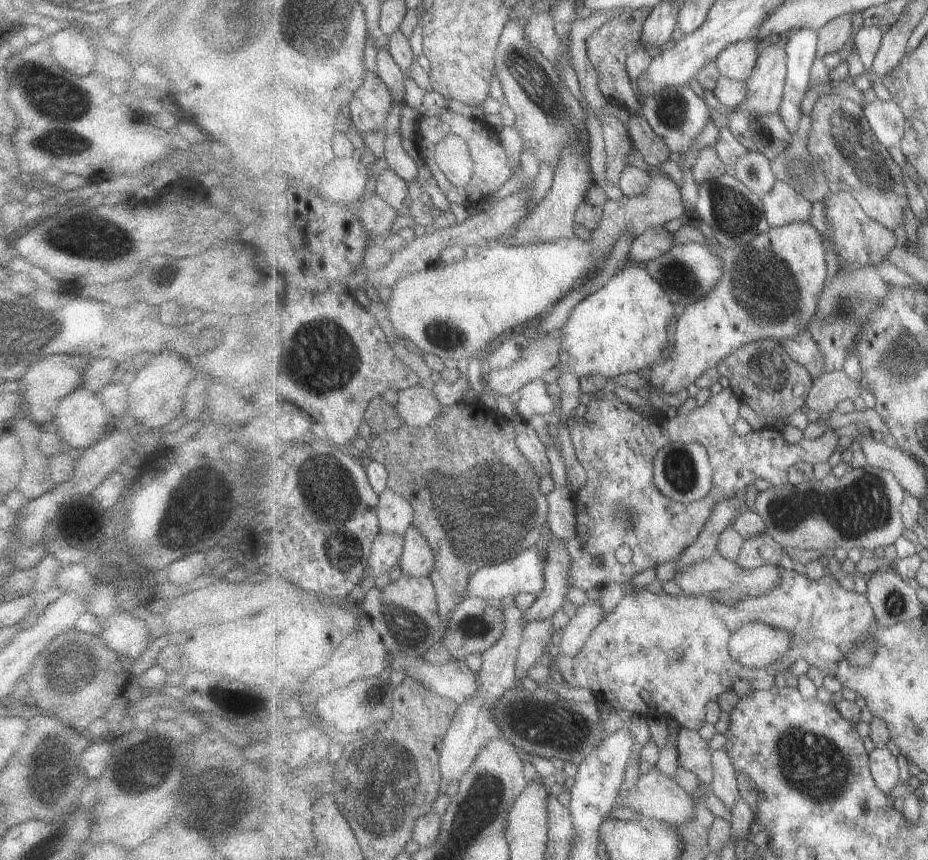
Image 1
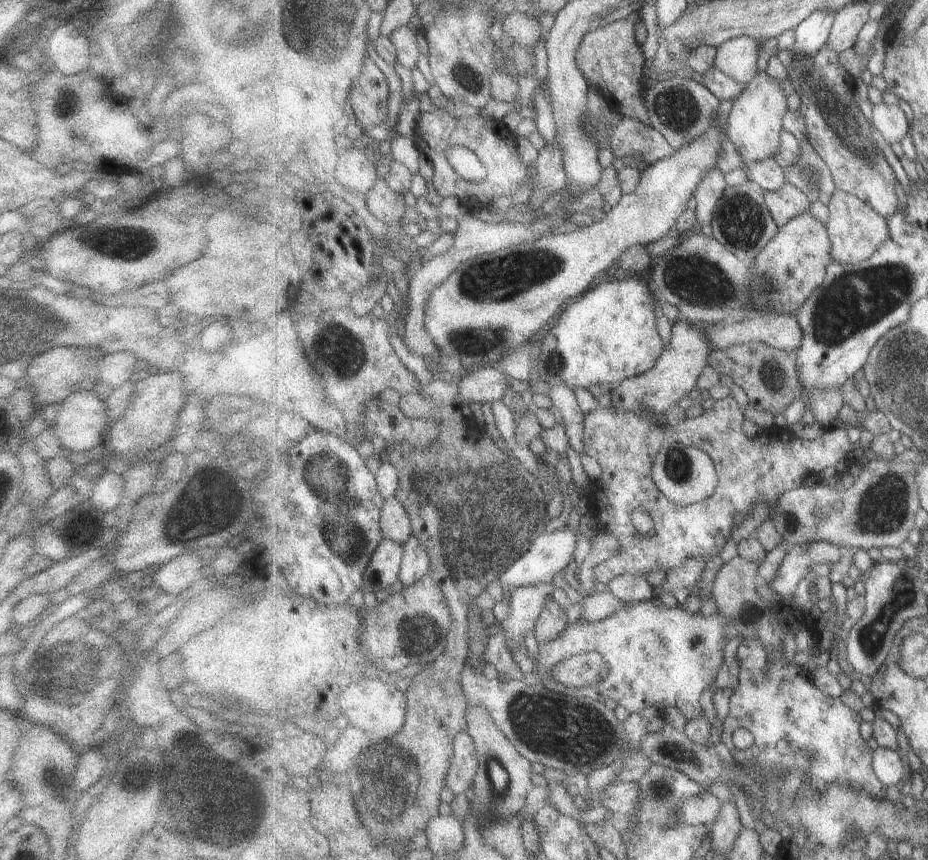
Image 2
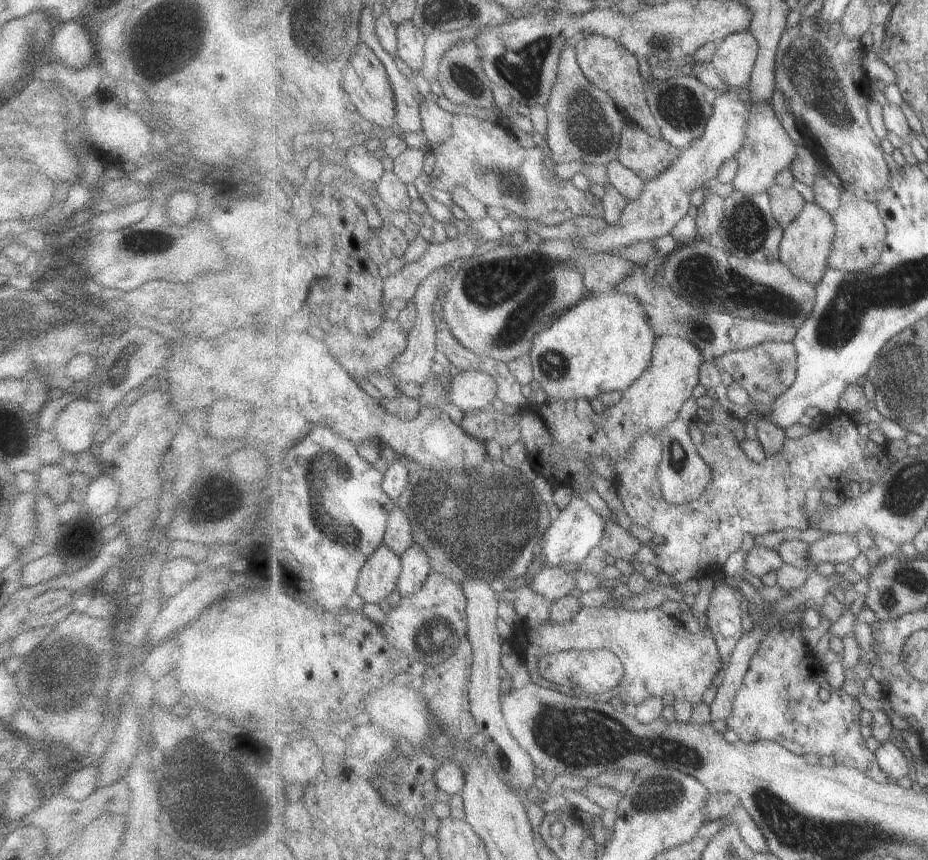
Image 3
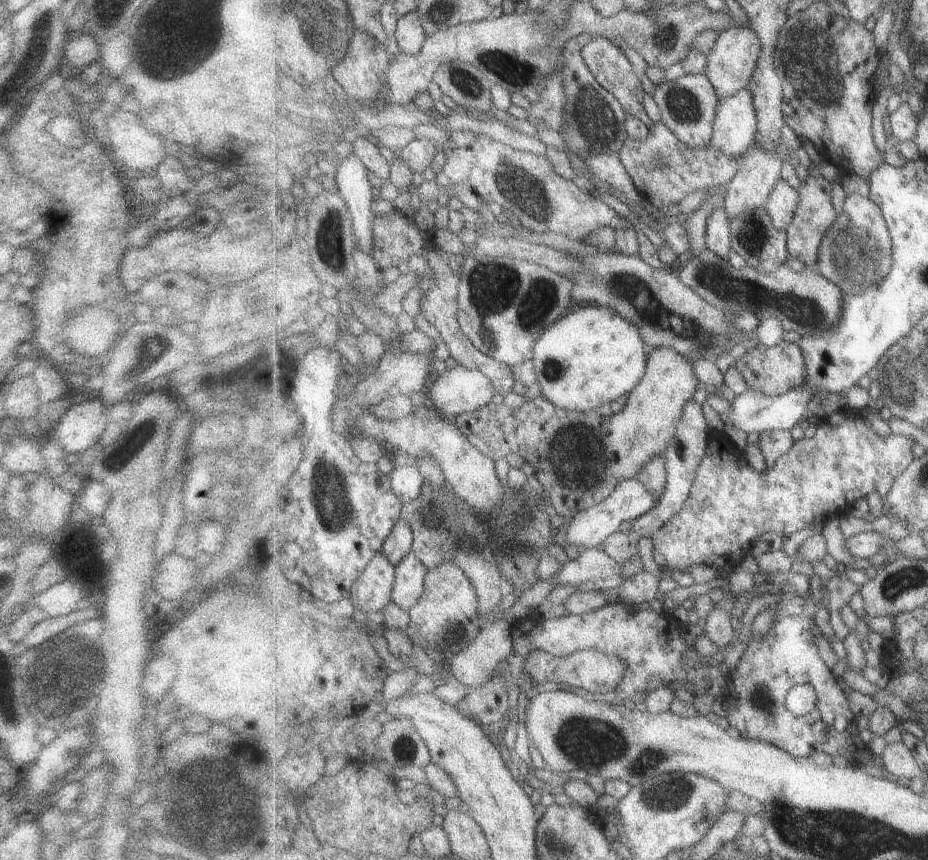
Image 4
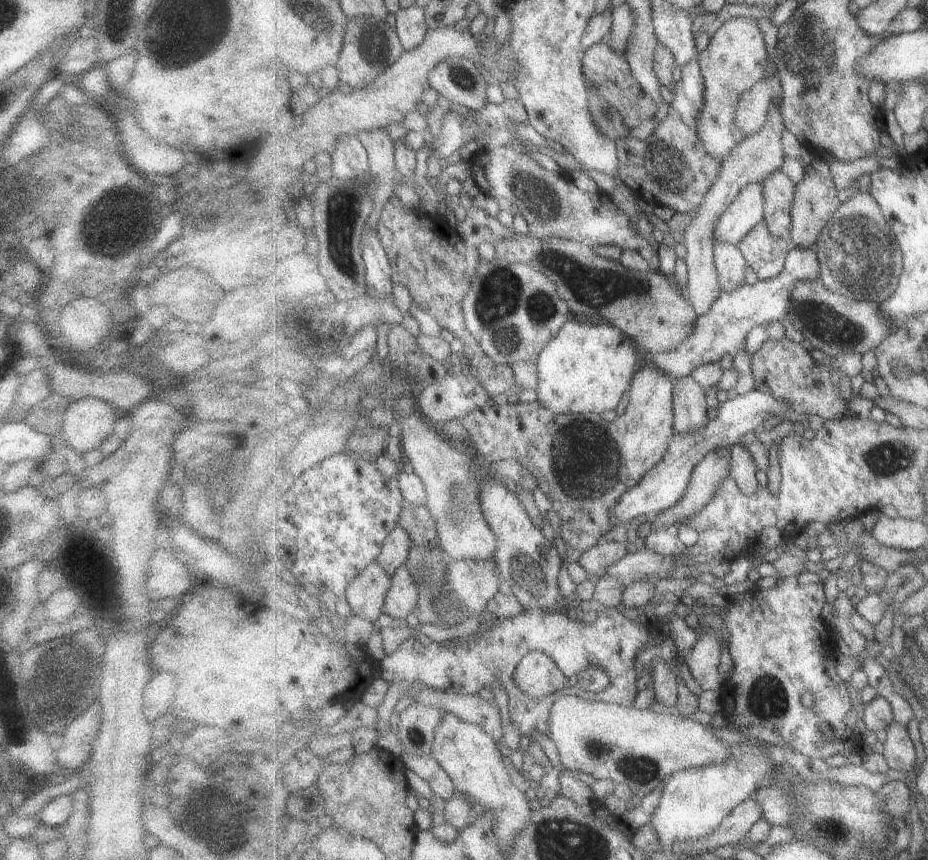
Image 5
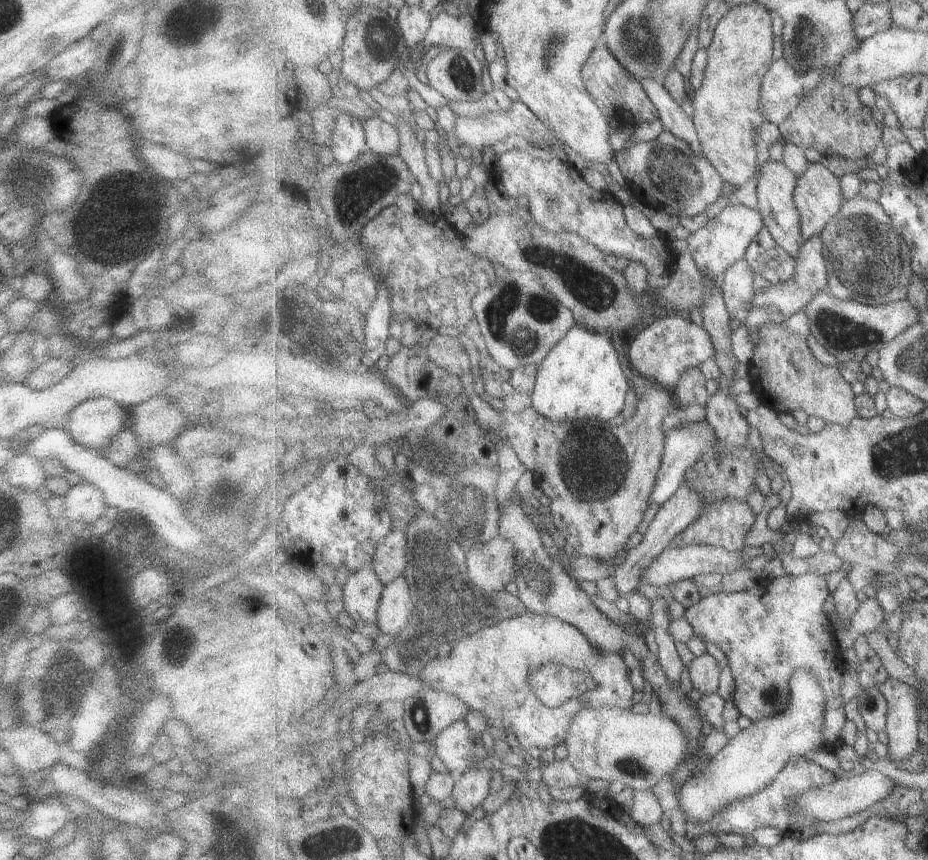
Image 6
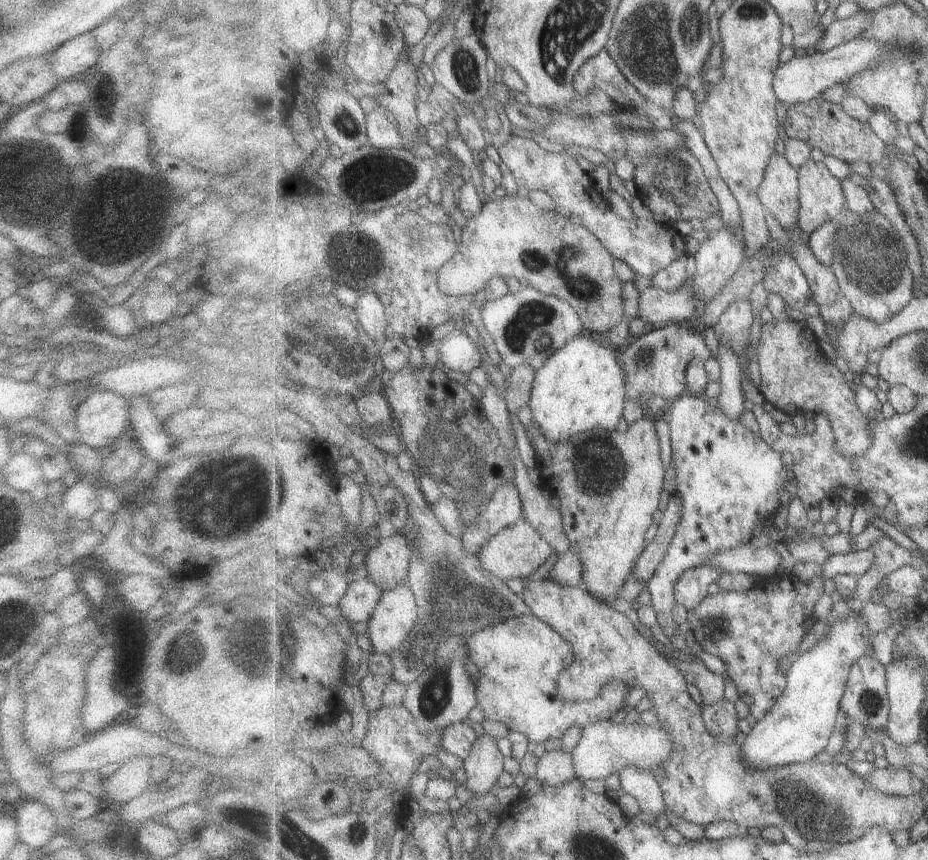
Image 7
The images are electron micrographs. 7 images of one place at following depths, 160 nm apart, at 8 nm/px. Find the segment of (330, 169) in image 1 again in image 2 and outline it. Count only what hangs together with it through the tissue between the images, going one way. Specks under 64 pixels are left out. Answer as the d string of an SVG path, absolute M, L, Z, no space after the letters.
M355 144L355 148L343 154L339 158L337 180L353 192L369 192L377 182L377 168L369 149L361 152Z

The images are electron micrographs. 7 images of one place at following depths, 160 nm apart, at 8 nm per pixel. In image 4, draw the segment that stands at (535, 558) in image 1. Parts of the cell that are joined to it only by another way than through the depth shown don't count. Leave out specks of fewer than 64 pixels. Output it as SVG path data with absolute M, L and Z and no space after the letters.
M627 479L626 481L621 481L615 488L614 493L609 498L606 498L605 501L589 509L582 510L581 513L577 513L570 521L565 522L565 548L568 549L576 545L579 547L579 552L583 552L585 549L598 547L607 537L616 533L623 522L629 520L631 523L653 510L659 504L661 498L662 496L656 495L649 490L646 484L640 480Z

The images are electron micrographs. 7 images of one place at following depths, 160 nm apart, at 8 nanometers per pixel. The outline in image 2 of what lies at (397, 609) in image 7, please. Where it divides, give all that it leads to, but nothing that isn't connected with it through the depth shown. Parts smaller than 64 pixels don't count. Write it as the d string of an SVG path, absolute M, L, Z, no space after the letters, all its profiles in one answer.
M411 535L403 545L404 557L400 580L403 587L414 585L430 572L430 551L418 536Z

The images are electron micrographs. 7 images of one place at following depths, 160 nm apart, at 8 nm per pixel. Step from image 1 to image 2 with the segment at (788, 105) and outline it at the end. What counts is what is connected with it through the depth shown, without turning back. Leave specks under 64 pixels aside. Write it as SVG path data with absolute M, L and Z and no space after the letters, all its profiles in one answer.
M815 11L795 29L793 54L813 56L826 45L830 37L837 12Z

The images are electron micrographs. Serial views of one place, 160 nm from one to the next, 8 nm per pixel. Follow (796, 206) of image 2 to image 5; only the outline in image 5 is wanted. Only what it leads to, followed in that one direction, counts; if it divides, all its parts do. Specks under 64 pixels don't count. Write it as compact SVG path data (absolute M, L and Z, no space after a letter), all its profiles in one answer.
M775 171L762 181L764 186L764 215L769 230L779 238L787 239L793 245L792 209L797 193L796 182L783 171Z

